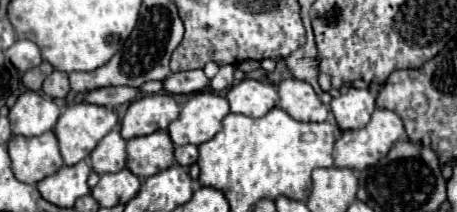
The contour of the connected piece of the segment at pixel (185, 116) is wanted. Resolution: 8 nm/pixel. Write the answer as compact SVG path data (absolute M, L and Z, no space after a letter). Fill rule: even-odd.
M194 93L182 107L180 117L170 123L168 133L174 145L202 145L212 139L220 127L222 119L230 113L228 101L216 93Z

